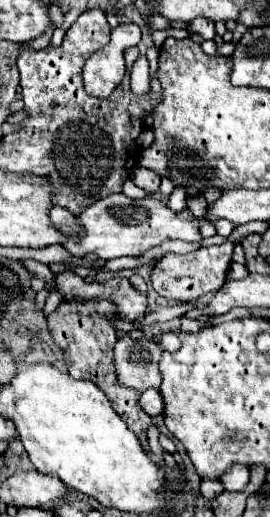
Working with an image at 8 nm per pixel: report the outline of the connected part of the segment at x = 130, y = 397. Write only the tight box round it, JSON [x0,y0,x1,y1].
[47,300,153,450]

